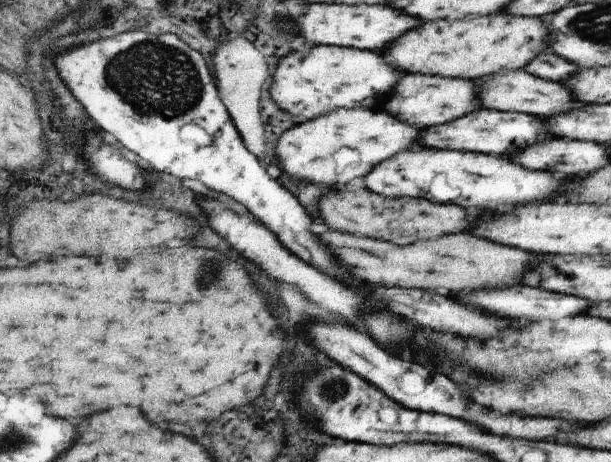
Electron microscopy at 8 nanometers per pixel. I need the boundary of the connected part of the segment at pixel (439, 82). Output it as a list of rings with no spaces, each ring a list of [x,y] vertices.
[[[407,73],[403,74],[399,88],[395,88],[395,94],[391,94],[391,98],[381,111],[389,112],[393,116],[401,114],[399,118],[407,120],[407,124],[419,124],[419,128],[429,128],[471,114],[477,108],[479,108],[477,86],[471,80]]]

